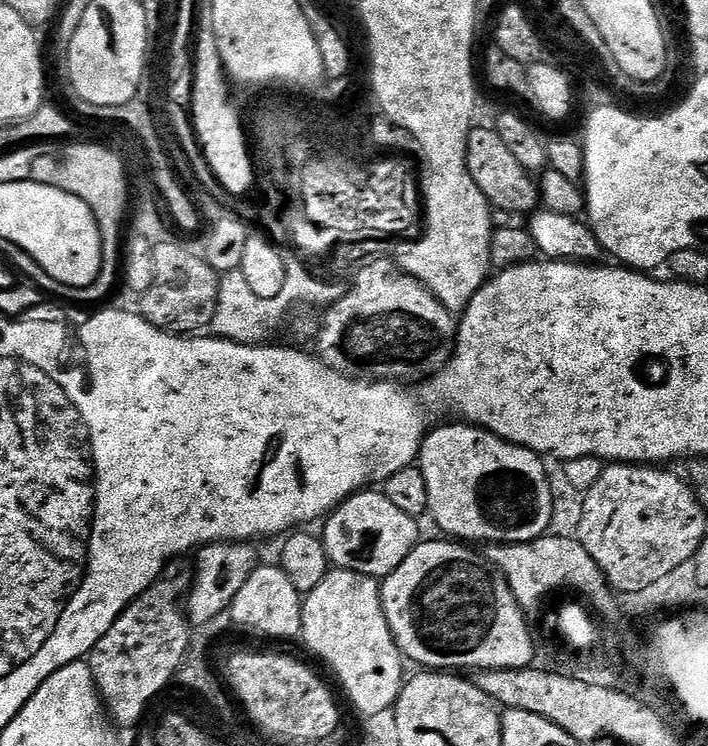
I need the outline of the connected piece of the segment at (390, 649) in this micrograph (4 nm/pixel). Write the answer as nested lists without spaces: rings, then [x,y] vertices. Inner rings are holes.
[[[336,568],[330,570],[302,600],[302,641],[318,659],[332,667],[349,702],[364,718],[382,710],[395,709],[406,679],[406,657],[386,622],[380,586],[377,577]]]

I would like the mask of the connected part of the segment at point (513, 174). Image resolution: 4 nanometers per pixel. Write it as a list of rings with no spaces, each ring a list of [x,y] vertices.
[[[473,127],[472,133],[468,135],[466,162],[470,178],[474,178],[478,190],[482,190],[493,209],[501,208],[504,212],[524,212],[523,214],[537,211],[542,200],[537,181],[520,165],[518,158],[510,154],[509,147],[506,142],[502,142],[495,127]]]

